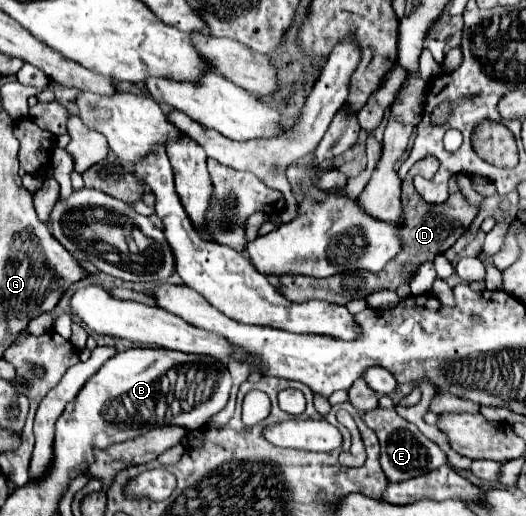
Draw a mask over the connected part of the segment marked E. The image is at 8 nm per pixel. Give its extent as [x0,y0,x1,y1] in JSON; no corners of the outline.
[363,408,447,482]

